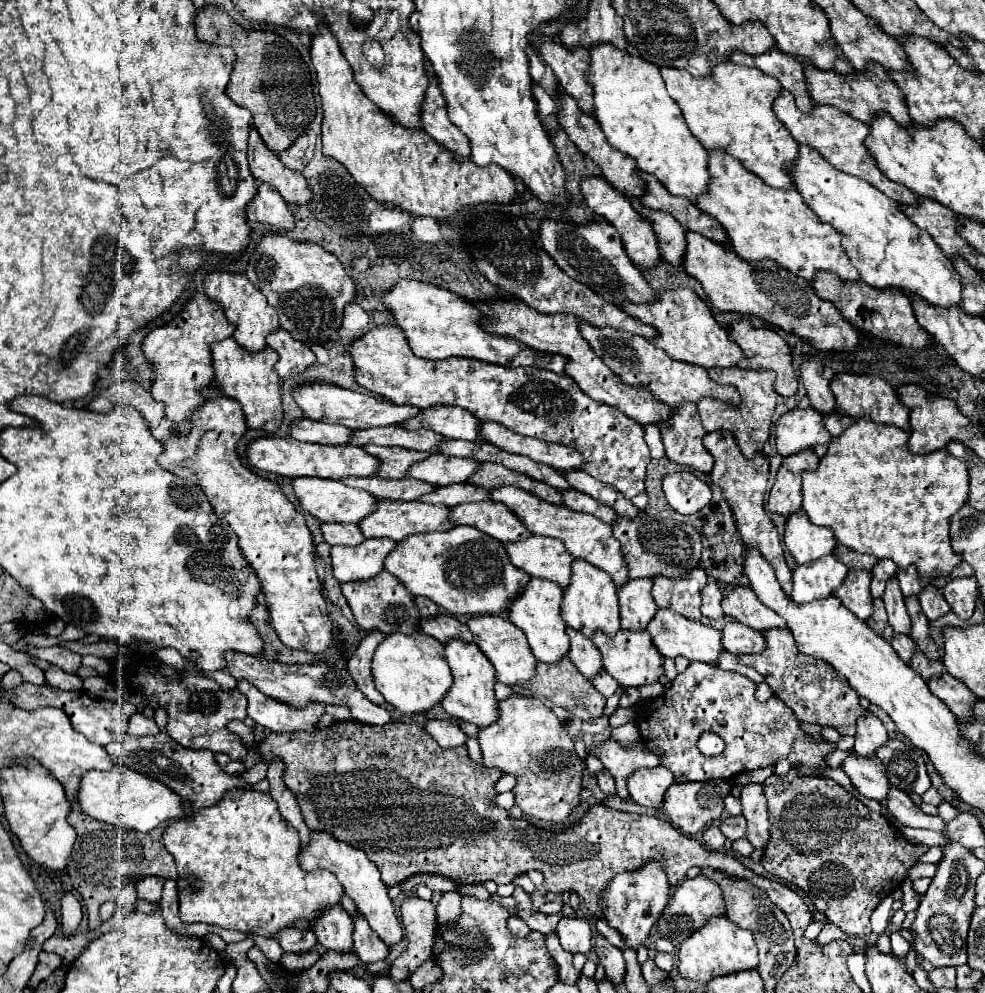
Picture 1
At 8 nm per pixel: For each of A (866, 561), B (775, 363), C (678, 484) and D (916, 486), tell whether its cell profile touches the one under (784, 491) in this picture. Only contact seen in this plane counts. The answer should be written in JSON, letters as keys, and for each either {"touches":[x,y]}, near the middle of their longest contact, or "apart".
{"A":"apart","B":"apart","C":"apart","D":{"touches":[801,480]}}

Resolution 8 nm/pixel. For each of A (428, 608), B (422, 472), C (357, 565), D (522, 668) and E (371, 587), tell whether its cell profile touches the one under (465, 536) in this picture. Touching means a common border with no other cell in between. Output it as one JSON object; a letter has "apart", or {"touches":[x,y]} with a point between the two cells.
{"A":{"touches":[430,600]},"B":"apart","C":{"touches":[388,555]},"D":{"touches":[488,613]},"E":{"touches":[400,581]}}

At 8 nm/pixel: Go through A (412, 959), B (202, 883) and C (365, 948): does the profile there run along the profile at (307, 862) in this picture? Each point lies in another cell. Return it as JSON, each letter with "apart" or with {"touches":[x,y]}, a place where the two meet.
{"A":{"touches":[402,927]},"B":{"touches":[318,869]},"C":{"touches":[374,930]}}

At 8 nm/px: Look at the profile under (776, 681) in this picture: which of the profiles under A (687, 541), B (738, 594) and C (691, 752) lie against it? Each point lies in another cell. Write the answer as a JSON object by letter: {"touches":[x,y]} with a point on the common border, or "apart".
{"A":"apart","B":{"touches":[775,627]},"C":{"touches":[788,706]}}

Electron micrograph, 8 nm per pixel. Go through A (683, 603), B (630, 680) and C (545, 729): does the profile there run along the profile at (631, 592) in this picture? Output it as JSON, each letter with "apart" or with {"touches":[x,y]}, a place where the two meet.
{"A":{"touches":[651,593]},"B":{"touches":[633,629]},"C":"apart"}

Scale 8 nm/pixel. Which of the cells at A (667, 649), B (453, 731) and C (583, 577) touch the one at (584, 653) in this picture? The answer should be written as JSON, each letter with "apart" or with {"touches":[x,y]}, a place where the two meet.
{"A":"apart","B":"apart","C":{"touches":[579,631]}}

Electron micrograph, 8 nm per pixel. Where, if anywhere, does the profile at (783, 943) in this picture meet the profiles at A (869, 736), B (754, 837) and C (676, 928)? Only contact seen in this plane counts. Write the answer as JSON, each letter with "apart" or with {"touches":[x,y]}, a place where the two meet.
{"A":"apart","B":"apart","C":{"touches":[720,891]}}

